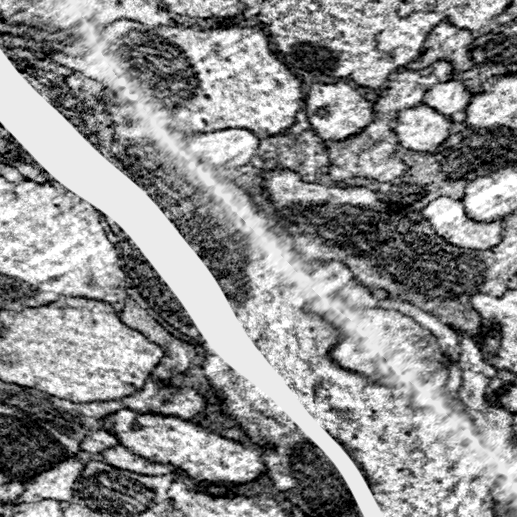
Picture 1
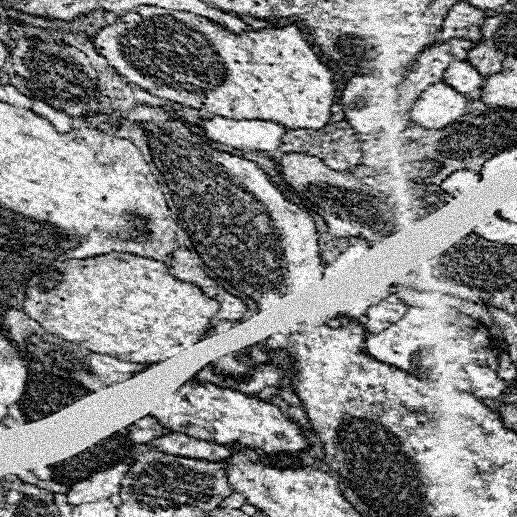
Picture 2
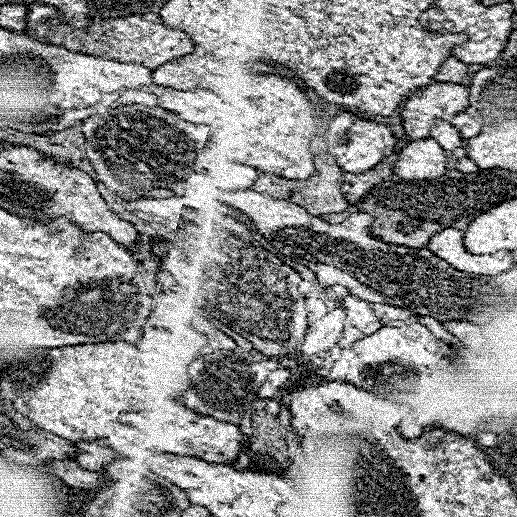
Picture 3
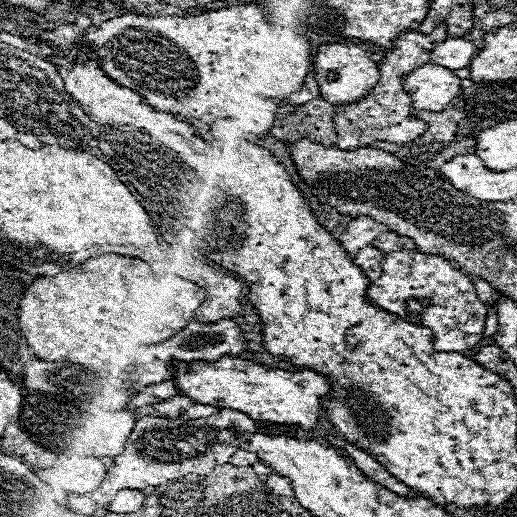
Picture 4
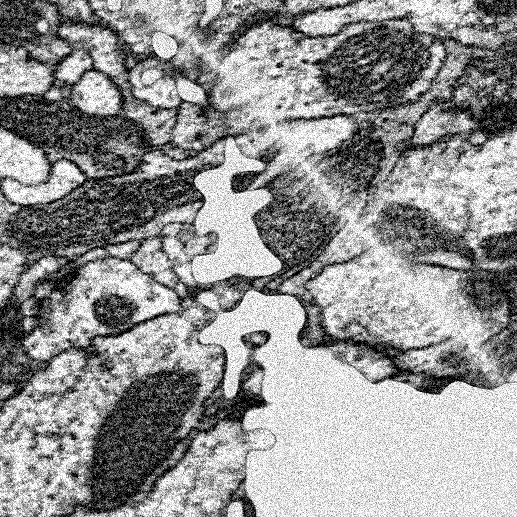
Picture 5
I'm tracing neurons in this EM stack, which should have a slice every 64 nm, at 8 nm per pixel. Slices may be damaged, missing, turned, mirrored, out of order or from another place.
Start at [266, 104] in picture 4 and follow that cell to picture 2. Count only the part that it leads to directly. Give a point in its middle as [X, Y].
[248, 135]

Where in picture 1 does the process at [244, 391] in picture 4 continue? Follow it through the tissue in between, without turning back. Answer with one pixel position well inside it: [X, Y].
[159, 439]

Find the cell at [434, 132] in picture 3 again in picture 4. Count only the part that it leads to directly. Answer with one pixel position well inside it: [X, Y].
[455, 54]

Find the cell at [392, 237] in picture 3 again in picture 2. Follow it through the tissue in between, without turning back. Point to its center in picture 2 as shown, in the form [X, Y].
[434, 154]

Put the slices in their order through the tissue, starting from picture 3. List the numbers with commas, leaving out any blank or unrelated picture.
3, 5, 2, 1, 4

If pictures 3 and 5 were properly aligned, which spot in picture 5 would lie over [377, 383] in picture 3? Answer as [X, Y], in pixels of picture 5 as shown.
[136, 317]

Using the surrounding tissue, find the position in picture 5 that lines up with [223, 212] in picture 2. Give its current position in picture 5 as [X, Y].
[303, 199]

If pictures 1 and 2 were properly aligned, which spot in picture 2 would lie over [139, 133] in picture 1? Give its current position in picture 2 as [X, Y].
[151, 110]

